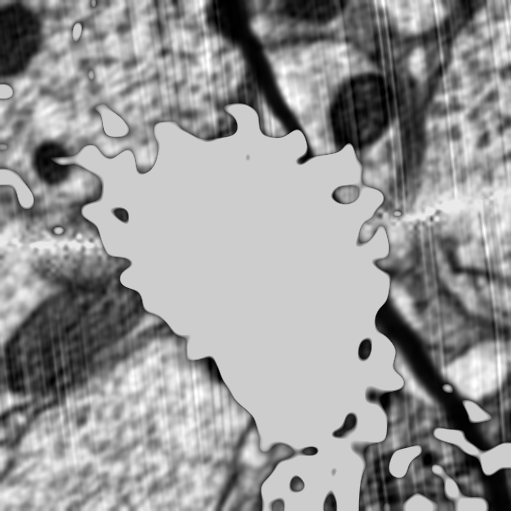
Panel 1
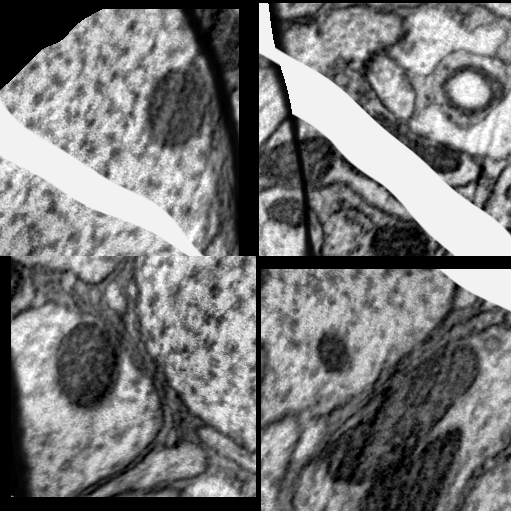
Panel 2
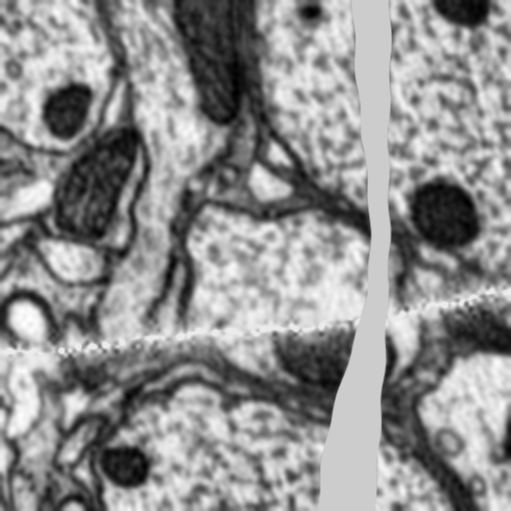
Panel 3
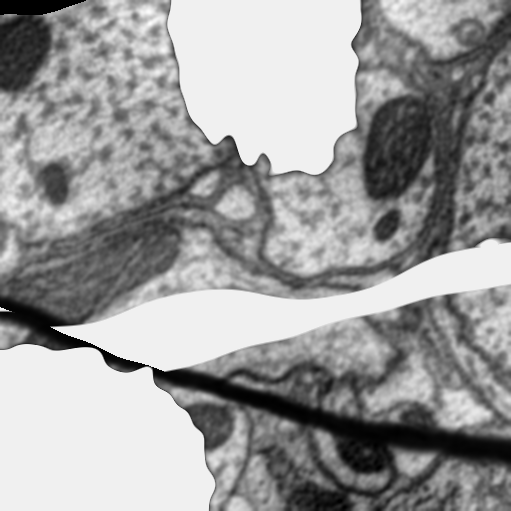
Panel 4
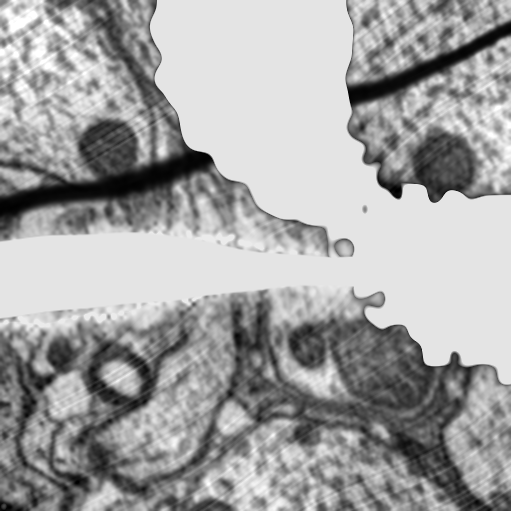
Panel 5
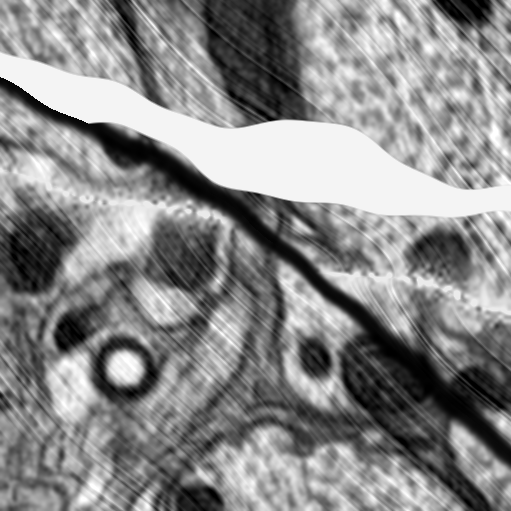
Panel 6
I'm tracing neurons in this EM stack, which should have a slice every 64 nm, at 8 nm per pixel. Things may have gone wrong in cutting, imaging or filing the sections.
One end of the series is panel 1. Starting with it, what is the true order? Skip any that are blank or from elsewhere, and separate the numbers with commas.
1, 2, 4, 3, 6, 5

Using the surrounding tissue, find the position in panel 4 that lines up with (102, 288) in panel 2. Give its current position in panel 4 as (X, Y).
(448, 65)

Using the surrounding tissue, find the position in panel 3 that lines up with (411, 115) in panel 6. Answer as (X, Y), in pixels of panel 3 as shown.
(403, 106)

